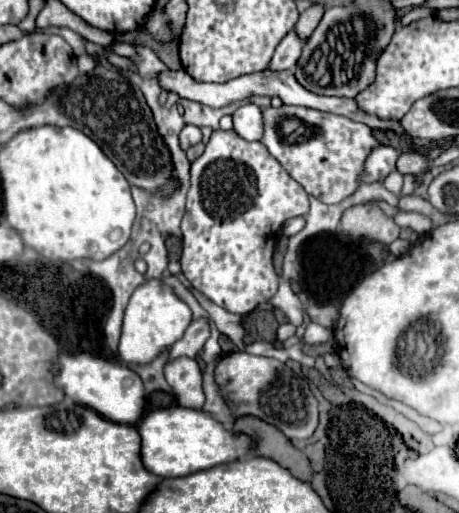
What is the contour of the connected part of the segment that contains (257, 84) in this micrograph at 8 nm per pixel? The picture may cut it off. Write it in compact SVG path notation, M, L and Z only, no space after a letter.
M166 70L158 76L160 84L164 90L168 92L176 92L180 94L180 98L188 98L188 100L194 100L194 102L200 102L200 104L206 104L210 108L222 108L222 106L228 106L232 102L242 102L242 100L248 100L250 96L278 96L284 104L292 104L292 106L304 106L304 108L314 108L314 110L322 110L322 112L332 112L332 114L342 114L342 116L348 116L356 122L364 122L368 124L370 128L374 130L382 130L382 132L392 132L396 136L406 136L406 130L402 130L400 126L400 120L384 120L384 118L378 118L374 114L366 114L358 104L356 100L350 100L350 98L334 98L334 96L318 96L318 94L312 94L310 90L306 90L296 78L294 78L294 72L292 70L262 70L262 72L254 72L254 74L246 74L246 76L238 76L230 82L222 82L222 84L216 84L216 82L198 82L194 78L190 78L184 70L178 70L178 72L172 72L172 70Z

